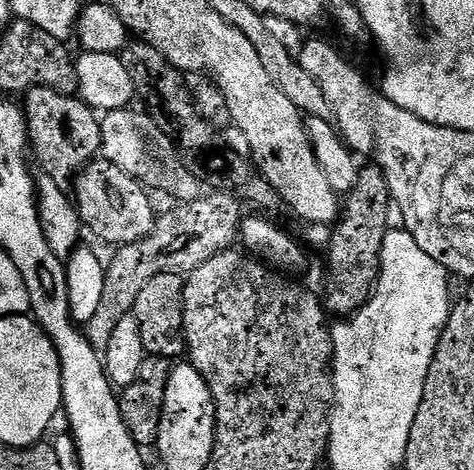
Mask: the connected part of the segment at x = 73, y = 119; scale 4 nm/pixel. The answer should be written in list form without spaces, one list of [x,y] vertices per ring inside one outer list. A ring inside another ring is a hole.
[[[40,85],[27,90],[21,101],[27,119],[29,149],[39,160],[39,169],[60,183],[70,182],[80,171],[100,156],[102,127],[96,110],[78,96],[58,93]]]

